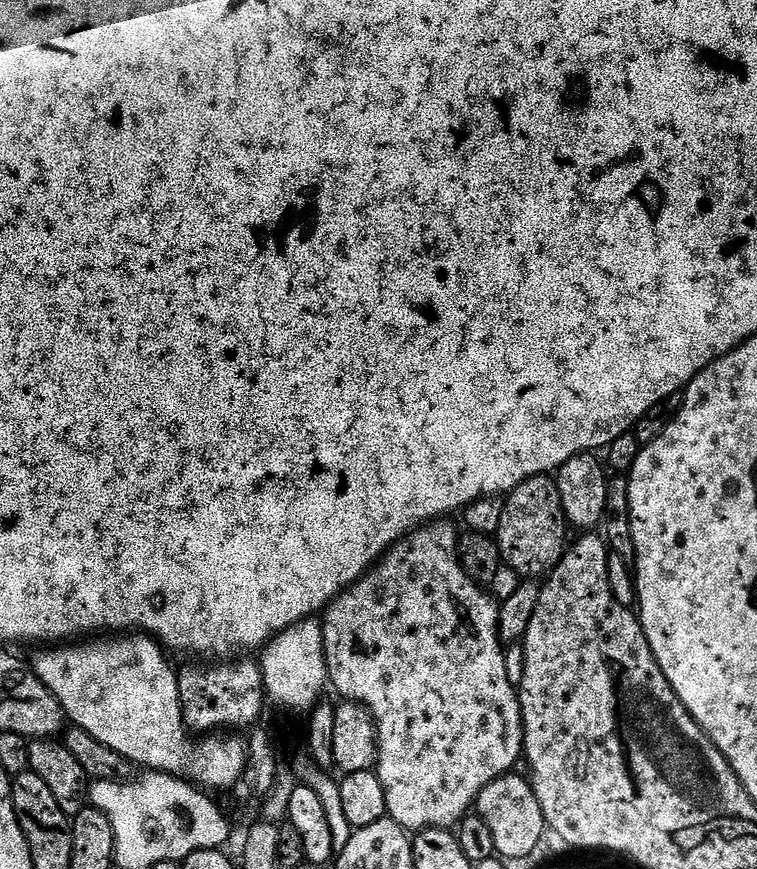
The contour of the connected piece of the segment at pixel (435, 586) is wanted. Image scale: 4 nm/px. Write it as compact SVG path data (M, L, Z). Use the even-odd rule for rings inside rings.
M429 522L411 532L402 540L397 540L387 552L384 553L382 559L371 570L364 573L351 588L345 588L331 604L328 605L326 611L322 616L322 623L324 626L324 653L326 654L326 666L328 667L328 679L331 687L337 688L338 691L344 695L345 701L353 704L362 704L369 712L372 713L372 717L376 720L376 738L378 741L378 759L376 761L375 773L379 776L382 782L382 790L386 794L386 806L388 807L387 815L394 822L398 822L409 833L415 834L423 832L425 828L443 828L445 830L451 829L454 826L459 825L465 817L473 811L476 799L482 794L482 790L486 786L490 786L490 782L494 782L499 776L507 776L513 771L512 768L516 763L521 763L522 753L524 750L524 719L520 717L520 698L518 695L517 685L508 677L508 660L504 657L505 647L502 645L502 641L499 636L499 607L497 601L492 601L487 596L485 589L481 585L476 584L469 576L462 570L460 565L460 555L456 553L456 546L458 543L458 532L448 525L448 522Z

